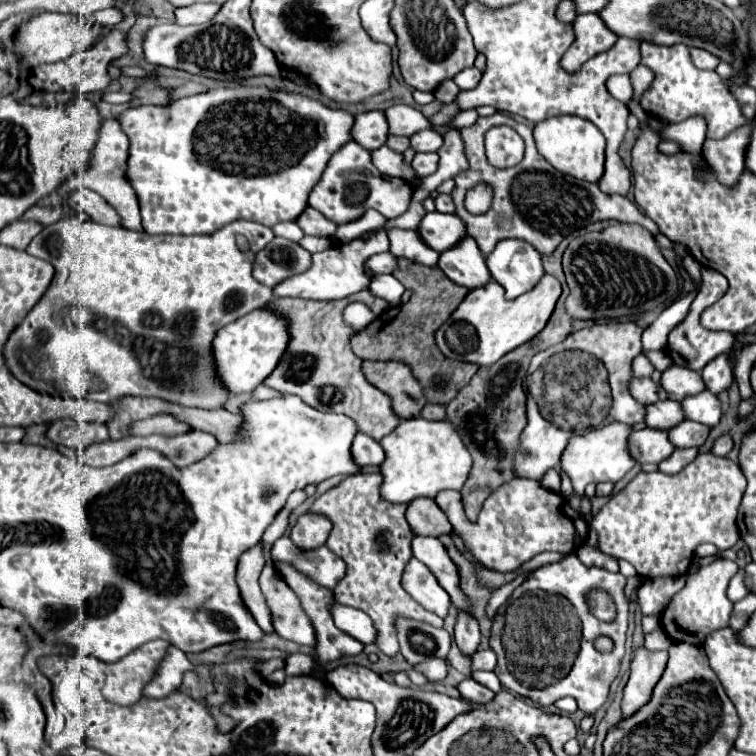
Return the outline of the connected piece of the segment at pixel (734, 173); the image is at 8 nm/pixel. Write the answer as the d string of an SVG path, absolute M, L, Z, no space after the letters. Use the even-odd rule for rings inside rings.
M751 125L735 129L727 139L705 139L703 157L713 167L717 179L725 185L735 185L745 169L745 155L751 141Z

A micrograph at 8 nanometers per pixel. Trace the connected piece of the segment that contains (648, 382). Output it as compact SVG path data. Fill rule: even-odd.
M633 379L631 381L631 395L641 403L657 403L661 399L667 399L667 393L653 383L653 379Z

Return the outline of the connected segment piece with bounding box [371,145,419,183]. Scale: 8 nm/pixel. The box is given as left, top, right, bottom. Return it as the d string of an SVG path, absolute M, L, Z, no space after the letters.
M383 145L383 147L375 149L371 155L373 155L375 167L377 167L383 175L401 177L401 179L405 179L405 181L409 181L409 183L413 183L415 179L419 179L419 175L415 173L415 169L413 169L409 163L405 163L403 153L397 153L397 151L389 149L387 145Z

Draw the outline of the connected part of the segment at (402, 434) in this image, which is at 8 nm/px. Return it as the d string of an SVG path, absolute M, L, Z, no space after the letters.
M413 417L381 439L387 459L381 463L383 499L391 503L409 503L415 497L435 497L441 489L461 489L471 473L471 453L467 451L459 431L447 421L427 421Z

